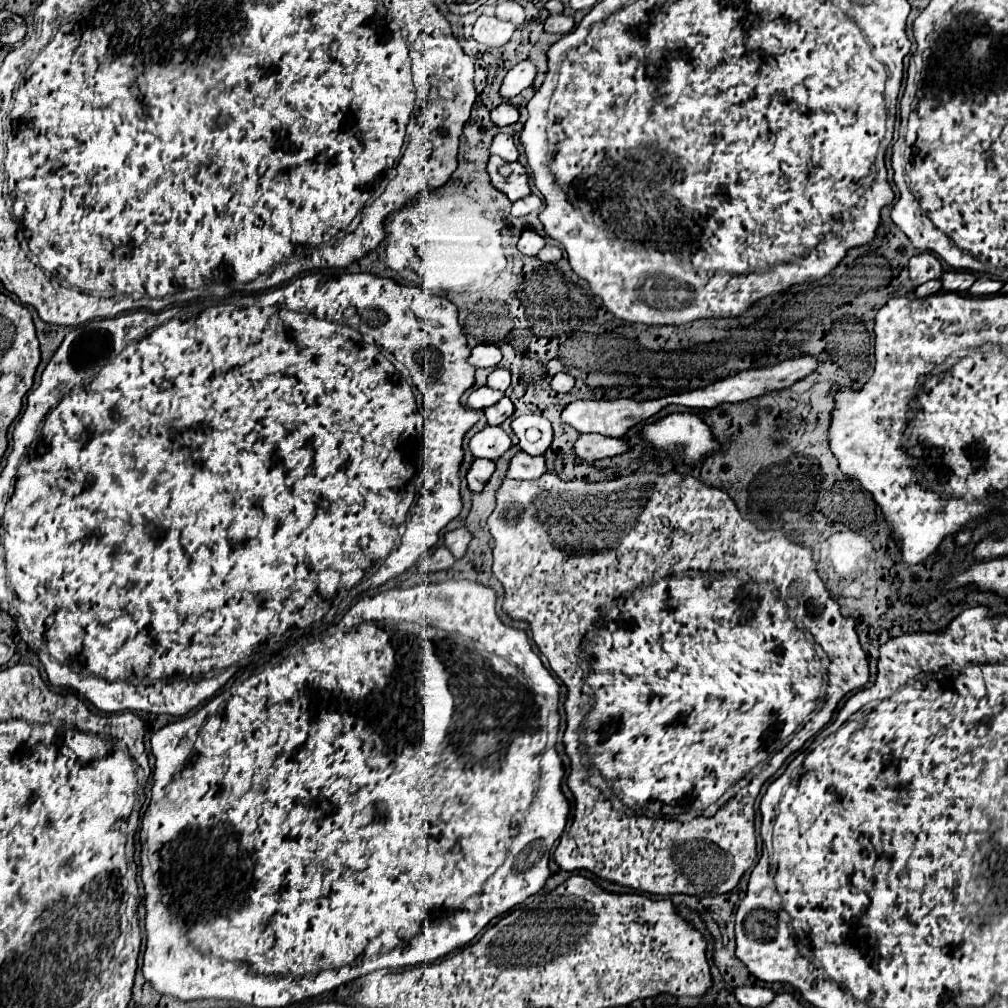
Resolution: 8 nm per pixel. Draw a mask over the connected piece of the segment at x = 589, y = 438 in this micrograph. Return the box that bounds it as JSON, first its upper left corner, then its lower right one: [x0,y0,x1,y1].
[575,434,629,460]

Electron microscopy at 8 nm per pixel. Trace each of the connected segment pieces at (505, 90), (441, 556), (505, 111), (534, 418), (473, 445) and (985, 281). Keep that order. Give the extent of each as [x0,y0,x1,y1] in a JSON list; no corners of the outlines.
[[501,60,537,98],[419,546,455,574],[491,102,519,126],[511,414,553,456],[469,426,511,460],[969,276,1003,296]]

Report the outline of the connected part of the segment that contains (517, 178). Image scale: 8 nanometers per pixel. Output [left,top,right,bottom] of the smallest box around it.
[487,156,531,202]

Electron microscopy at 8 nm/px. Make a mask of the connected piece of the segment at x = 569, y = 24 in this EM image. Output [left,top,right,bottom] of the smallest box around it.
[544,14,575,34]

